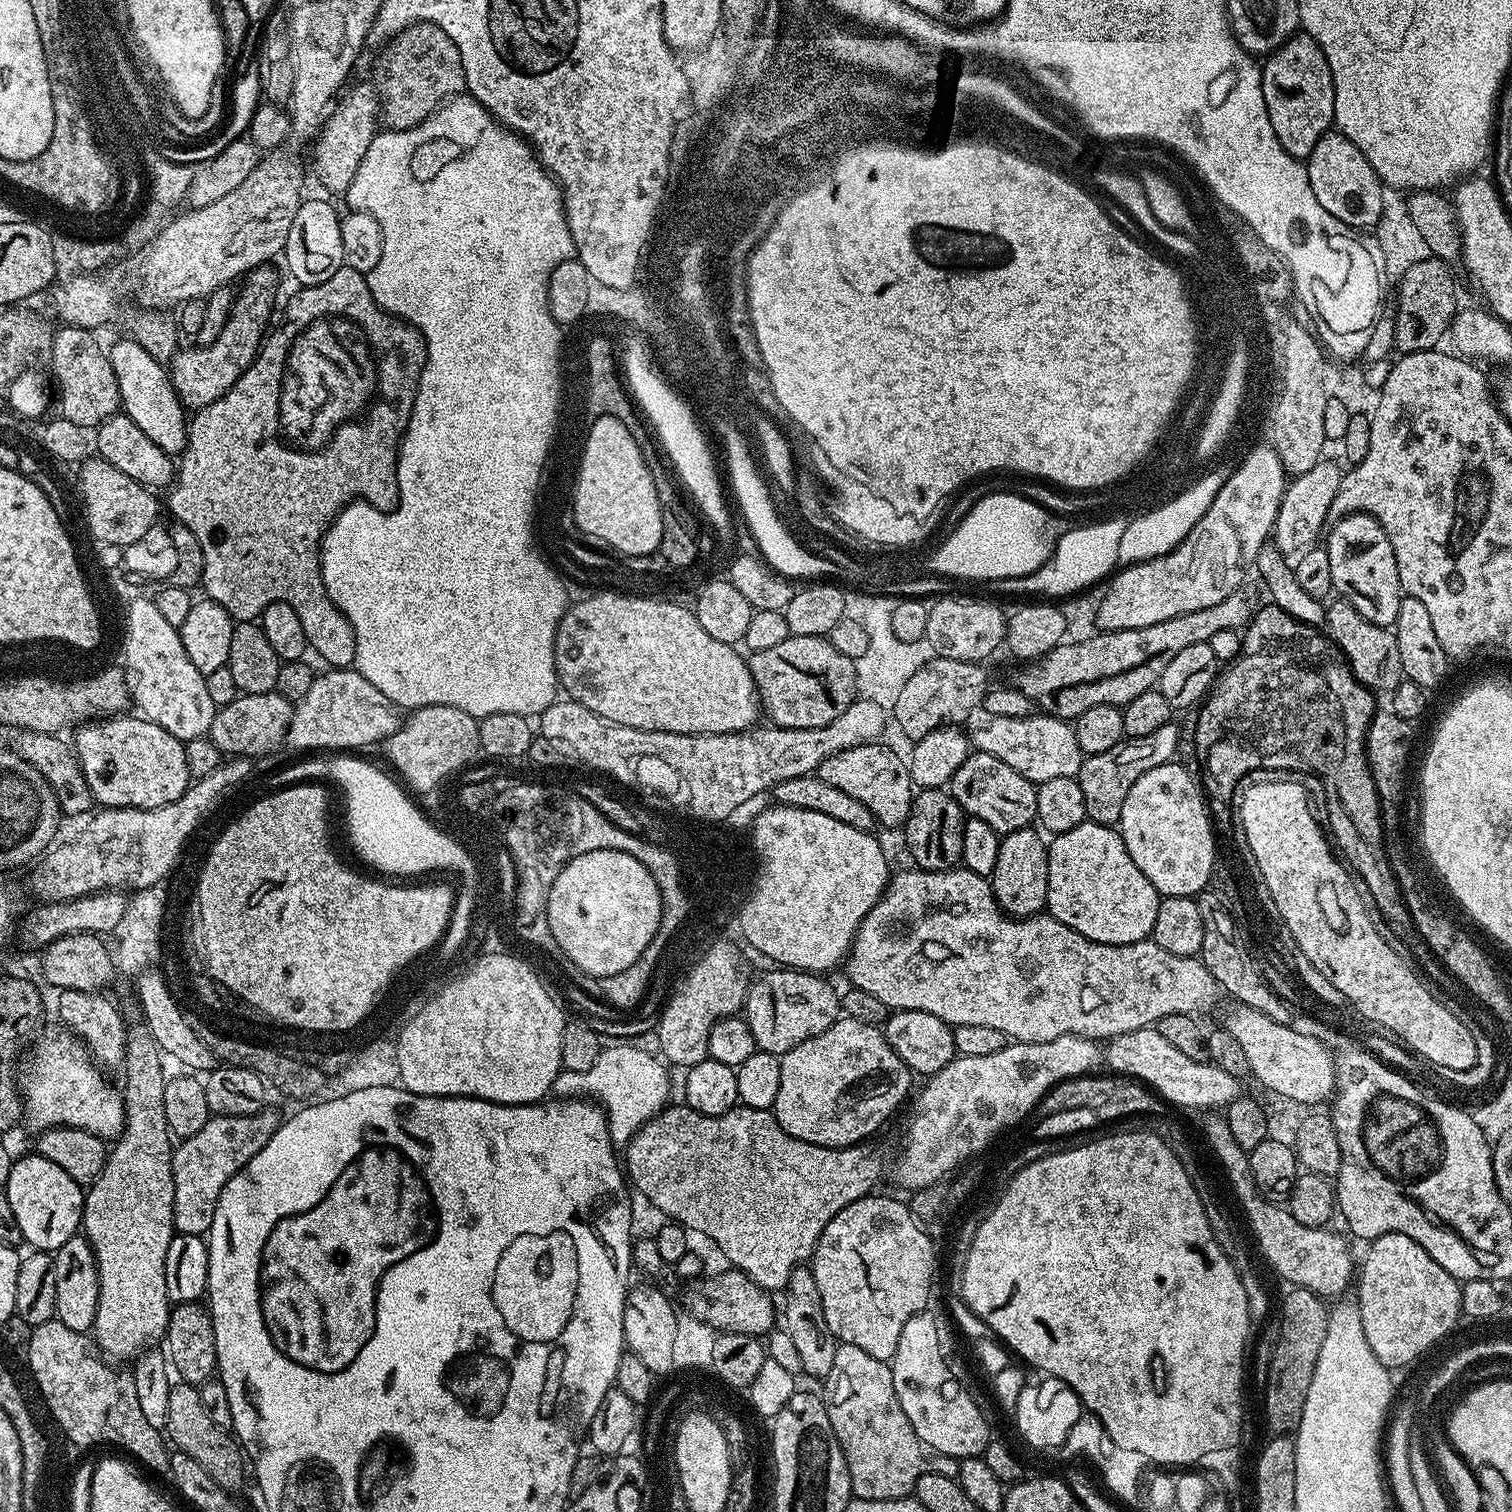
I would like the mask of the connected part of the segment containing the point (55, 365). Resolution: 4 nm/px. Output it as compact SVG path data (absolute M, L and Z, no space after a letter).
M67 325L52 334L51 375L58 382L61 417L81 429L96 427L104 418L113 415L120 406L120 391L112 363L104 348L89 329Z

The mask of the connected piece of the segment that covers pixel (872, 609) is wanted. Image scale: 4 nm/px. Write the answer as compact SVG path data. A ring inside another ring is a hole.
M864 590L849 591L844 598L844 615L854 618L866 631L866 654L856 660L857 689L866 694L874 690L895 695L910 680L913 674L924 667L920 660L920 648L924 648L924 638L920 640L901 640L893 632L893 610L897 601L891 596L872 594Z

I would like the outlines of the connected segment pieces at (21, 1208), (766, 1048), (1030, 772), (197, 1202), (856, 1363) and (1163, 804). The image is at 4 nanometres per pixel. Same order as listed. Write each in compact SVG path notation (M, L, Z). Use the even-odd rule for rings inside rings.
M31 1155L21 1160L19 1157L13 1163L6 1185L8 1201L23 1243L32 1244L28 1246L52 1254L71 1236L81 1231L86 1192L79 1182L66 1174L66 1170L62 1170L62 1166L54 1166L54 1162L45 1156Z
M783 966L771 970L773 972L764 980L768 996L764 992L747 993L746 1019L756 1039L757 1049L781 1057L794 1050L794 1046L822 1034L833 1022L841 1019L841 997L824 981L823 975Z
M1031 714L1028 716L993 716L985 728L974 734L974 744L979 751L994 754L1006 766L1014 766L1018 774L1033 782L1050 778L1079 777L1080 767L1084 761L1076 737L1076 729L1067 720L1051 714ZM1040 715L1040 716L1038 716Z
M265 1114L255 1116L213 1115L198 1130L198 1134L185 1136L175 1145L172 1154L172 1181L174 1182L174 1222L173 1229L179 1234L204 1236L214 1222L214 1210L218 1198L230 1182L266 1146L266 1142L276 1132L277 1121Z
M840 1344L834 1354L834 1366L823 1381L823 1402L834 1426L834 1438L842 1446L850 1474L852 1495L857 1500L903 1500L916 1490L918 1478L933 1472L959 1477L957 1457L947 1456L922 1442L898 1402L891 1367L878 1358L870 1358L858 1346Z
M1176 763L1146 770L1146 774L1130 786L1130 794L1126 794L1126 802L1122 802L1118 831L1130 858L1134 858L1134 866L1150 878L1161 897L1195 897L1209 887L1218 840L1210 832L1213 821L1204 809L1199 786L1192 781L1191 774Z

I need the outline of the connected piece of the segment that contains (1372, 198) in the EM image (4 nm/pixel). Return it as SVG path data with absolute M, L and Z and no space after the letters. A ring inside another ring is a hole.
M1339 130L1325 132L1318 146L1314 146L1312 153L1306 157L1306 167L1310 189L1323 209L1353 230L1372 230L1377 227L1383 212L1380 197L1383 186L1379 174L1370 166L1370 162L1364 157L1363 148L1359 148L1355 140L1346 138Z

